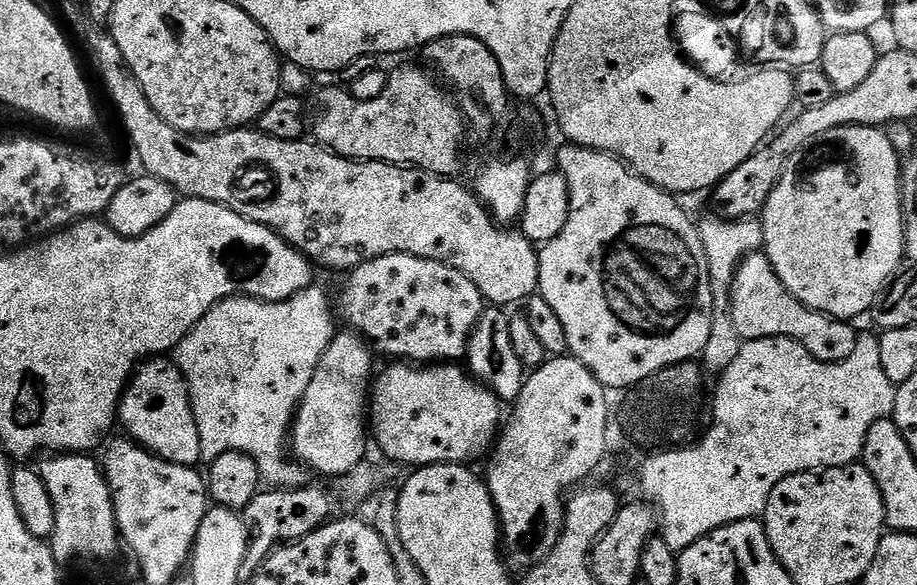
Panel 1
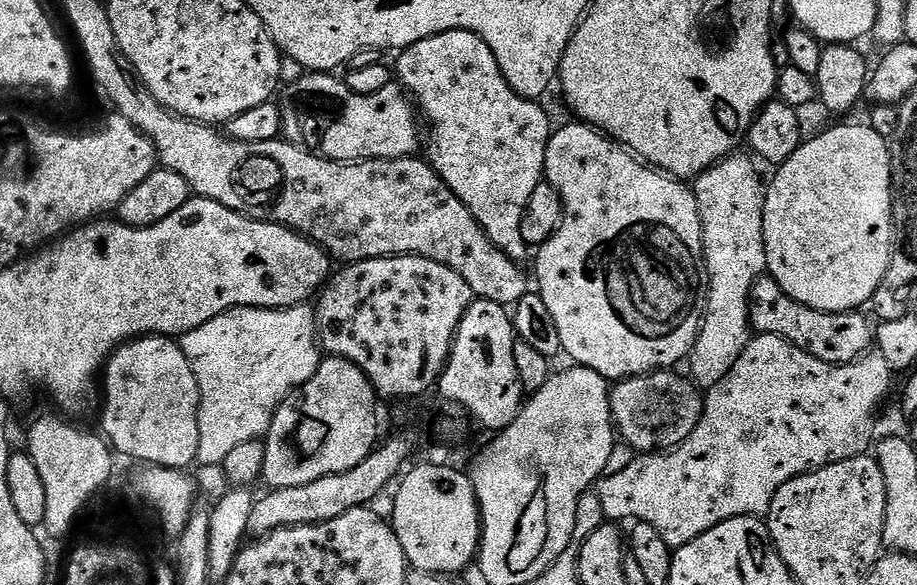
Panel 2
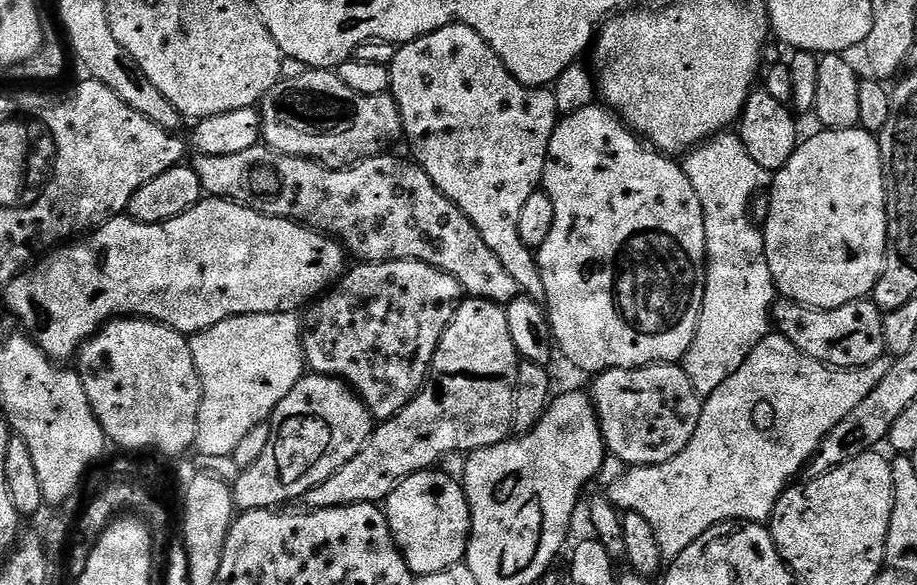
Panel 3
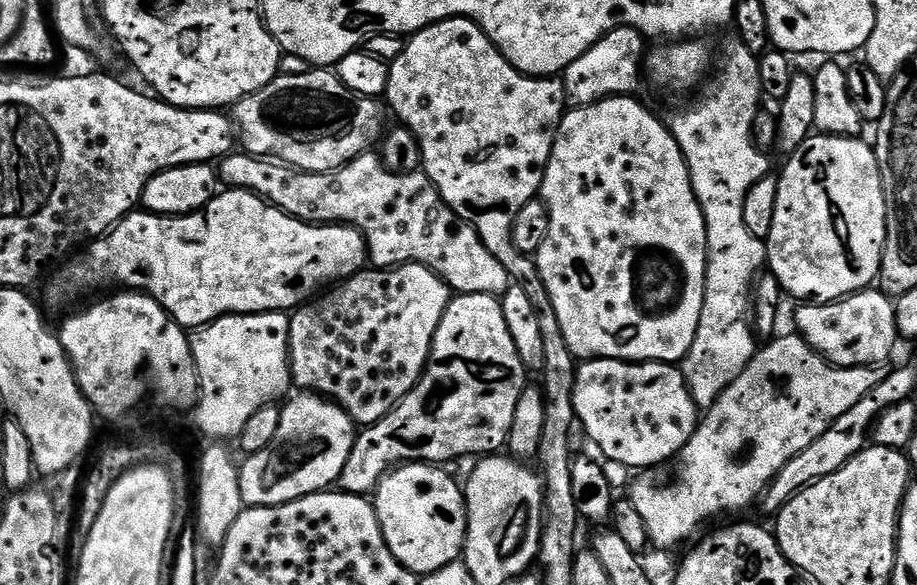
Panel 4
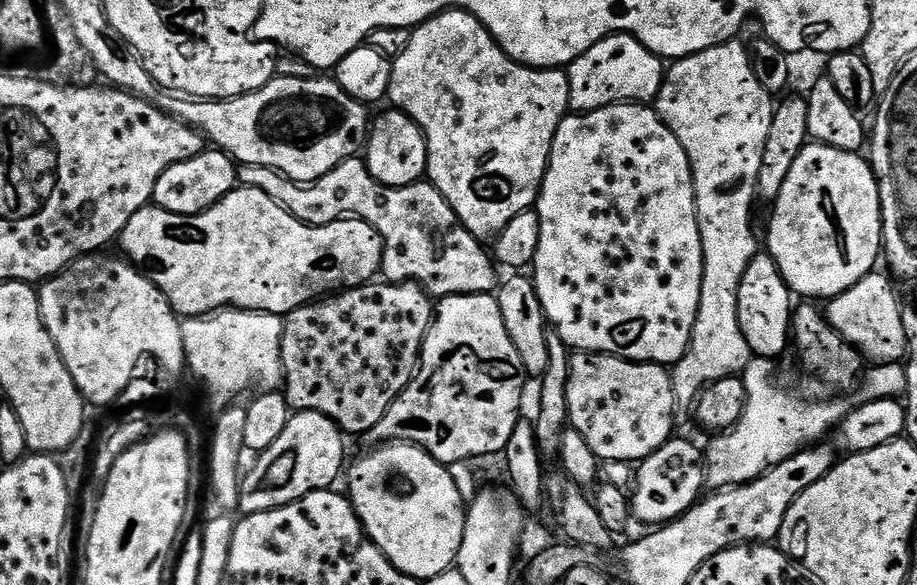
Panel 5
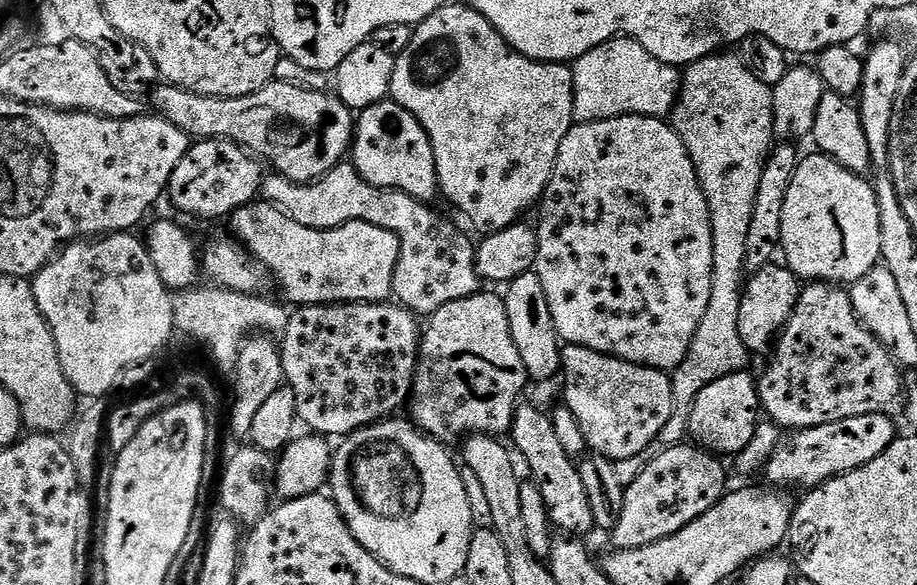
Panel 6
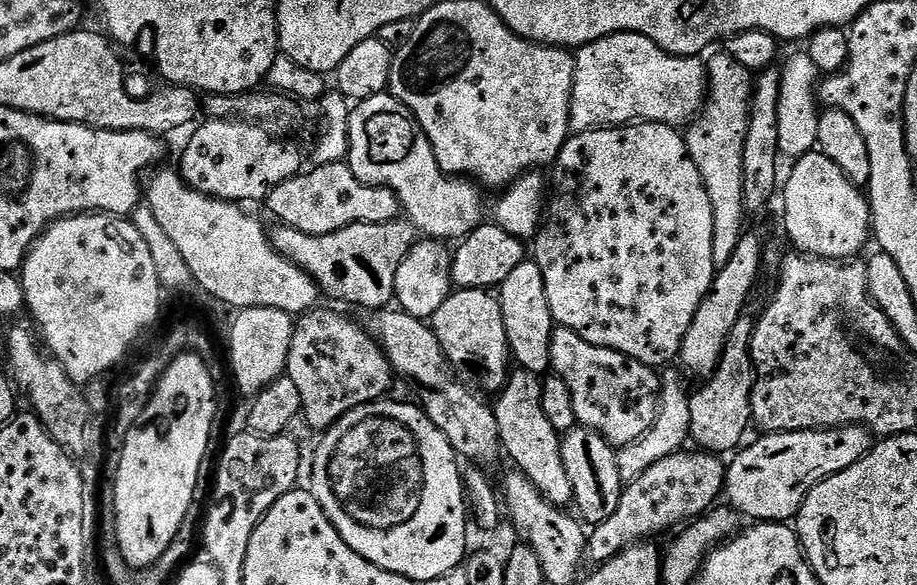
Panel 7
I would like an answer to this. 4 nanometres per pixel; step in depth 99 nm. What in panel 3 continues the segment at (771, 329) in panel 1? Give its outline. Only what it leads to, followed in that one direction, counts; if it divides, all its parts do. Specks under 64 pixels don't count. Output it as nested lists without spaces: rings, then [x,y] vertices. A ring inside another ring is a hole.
[[[781,299],[772,309],[774,328],[785,336],[802,354],[831,368],[865,368],[885,355],[884,316],[871,299],[855,300],[841,308],[821,312],[819,308],[804,308]]]

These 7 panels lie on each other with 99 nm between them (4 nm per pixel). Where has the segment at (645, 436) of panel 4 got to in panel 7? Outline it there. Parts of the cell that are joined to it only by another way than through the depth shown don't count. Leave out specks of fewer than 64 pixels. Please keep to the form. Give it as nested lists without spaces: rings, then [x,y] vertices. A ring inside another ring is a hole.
[[[559,326],[553,327],[552,330],[550,358],[552,359],[551,371],[564,379],[566,386],[570,388],[570,399],[574,402],[574,414],[576,415],[576,423],[579,427],[594,430],[602,438],[606,438],[609,444],[615,446],[617,449],[625,448],[627,444],[634,442],[640,438],[642,434],[646,434],[646,430],[650,430],[650,426],[656,420],[656,409],[660,407],[660,376],[658,375],[657,369],[648,368],[642,362],[638,362],[634,358],[630,358],[618,350],[610,350],[609,348],[603,348],[602,346],[594,346],[590,342],[578,338],[578,334],[574,334],[570,329]]]

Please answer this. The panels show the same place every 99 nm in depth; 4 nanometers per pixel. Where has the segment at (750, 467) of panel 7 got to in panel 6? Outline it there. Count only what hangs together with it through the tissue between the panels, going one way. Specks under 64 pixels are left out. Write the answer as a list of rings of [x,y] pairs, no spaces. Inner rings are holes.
[[[858,414],[858,418],[842,418],[838,422],[830,422],[822,426],[789,431],[785,435],[788,437],[785,440],[783,437],[776,447],[768,453],[762,472],[768,475],[767,483],[769,485],[801,484],[804,490],[811,490],[817,484],[824,483],[825,480],[830,480],[834,476],[841,476],[843,472],[849,472],[855,468],[866,466],[866,462],[878,458],[878,454],[885,452],[898,438],[896,422],[893,417],[886,414]]]

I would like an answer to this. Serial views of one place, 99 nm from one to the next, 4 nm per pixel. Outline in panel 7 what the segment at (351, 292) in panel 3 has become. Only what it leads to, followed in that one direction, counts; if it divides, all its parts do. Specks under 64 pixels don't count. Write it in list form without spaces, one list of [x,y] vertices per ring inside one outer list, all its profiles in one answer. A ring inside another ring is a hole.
[[[320,311],[306,312],[295,321],[286,374],[290,382],[298,386],[302,420],[312,428],[327,430],[337,424],[342,414],[346,414],[351,408],[385,399],[391,393],[388,391],[392,388],[394,373],[392,364],[385,358],[384,350],[380,347],[379,339],[371,336],[363,323],[355,324],[350,317],[343,316],[340,312]]]

